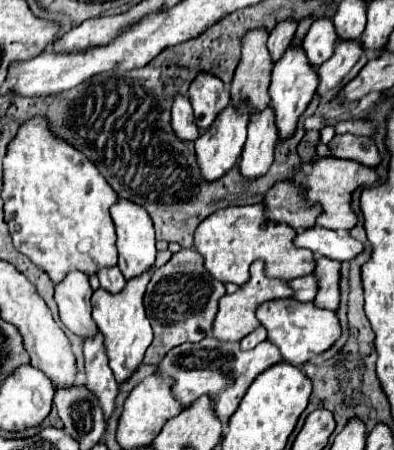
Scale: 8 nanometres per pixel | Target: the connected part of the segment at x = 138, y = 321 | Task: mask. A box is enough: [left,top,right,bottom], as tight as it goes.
[92,274,152,384]

